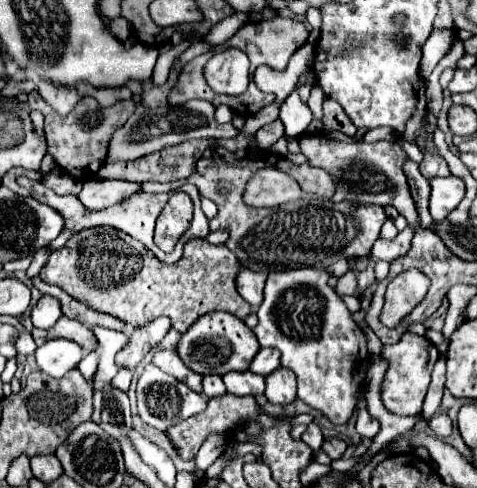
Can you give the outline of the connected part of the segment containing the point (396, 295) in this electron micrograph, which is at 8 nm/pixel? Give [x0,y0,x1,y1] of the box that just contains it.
[381,268,429,328]

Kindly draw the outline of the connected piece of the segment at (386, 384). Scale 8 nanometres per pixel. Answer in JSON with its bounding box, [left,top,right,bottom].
[381,332,439,416]

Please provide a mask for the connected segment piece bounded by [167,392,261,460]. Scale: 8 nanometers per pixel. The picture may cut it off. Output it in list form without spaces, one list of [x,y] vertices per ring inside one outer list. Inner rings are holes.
[[[225,394],[225,396],[219,396],[219,398],[209,398],[209,404],[207,404],[207,410],[197,414],[197,416],[191,416],[187,420],[183,420],[181,424],[175,424],[173,428],[167,430],[167,434],[171,436],[179,456],[183,460],[189,460],[197,454],[199,446],[203,444],[205,436],[211,434],[211,432],[227,432],[227,430],[241,430],[245,426],[249,426],[251,422],[255,422],[255,416],[259,414],[259,406],[255,404],[255,398],[253,396],[235,396],[235,394]]]

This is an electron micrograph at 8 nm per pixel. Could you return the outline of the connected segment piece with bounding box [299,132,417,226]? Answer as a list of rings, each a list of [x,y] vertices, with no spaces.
[[[323,132],[317,134],[305,134],[299,140],[301,152],[309,158],[311,166],[319,166],[325,168],[335,184],[337,184],[337,192],[331,200],[341,202],[341,200],[351,200],[351,202],[365,202],[365,204],[393,204],[399,214],[403,214],[407,218],[407,222],[411,226],[417,224],[417,210],[413,204],[413,198],[409,194],[409,184],[407,184],[407,176],[403,172],[403,164],[409,160],[407,152],[395,144],[395,142],[373,142],[367,144],[363,140],[357,142],[339,142],[339,140],[331,140],[327,136],[323,136]]]

